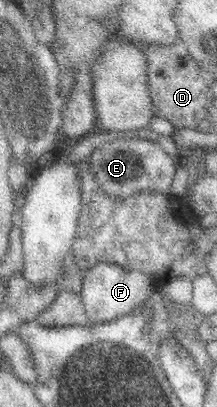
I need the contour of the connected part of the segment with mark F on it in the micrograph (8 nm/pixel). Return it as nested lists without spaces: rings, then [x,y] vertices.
[[[109,262],[98,264],[87,273],[80,296],[86,315],[86,327],[110,324],[122,316],[134,314],[144,302],[149,300],[156,288],[143,274],[131,272],[131,270],[126,272],[123,268]]]

